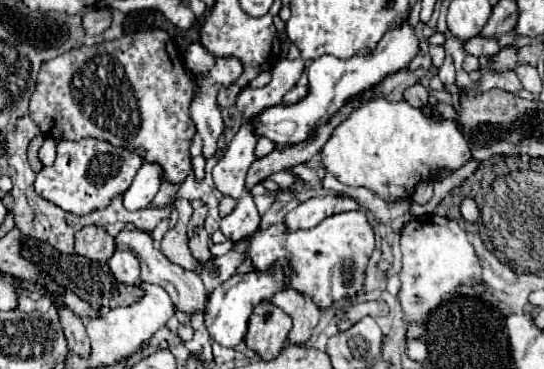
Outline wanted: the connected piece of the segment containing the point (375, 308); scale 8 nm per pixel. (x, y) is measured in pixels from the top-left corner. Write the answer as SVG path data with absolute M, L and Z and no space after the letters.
M377 300L377 302L359 302L355 304L347 314L345 318L341 320L339 328L341 330L349 330L353 324L357 324L357 320L365 318L365 316L373 316L373 318L379 318L379 316L387 316L389 314L389 306L383 302L383 300Z

